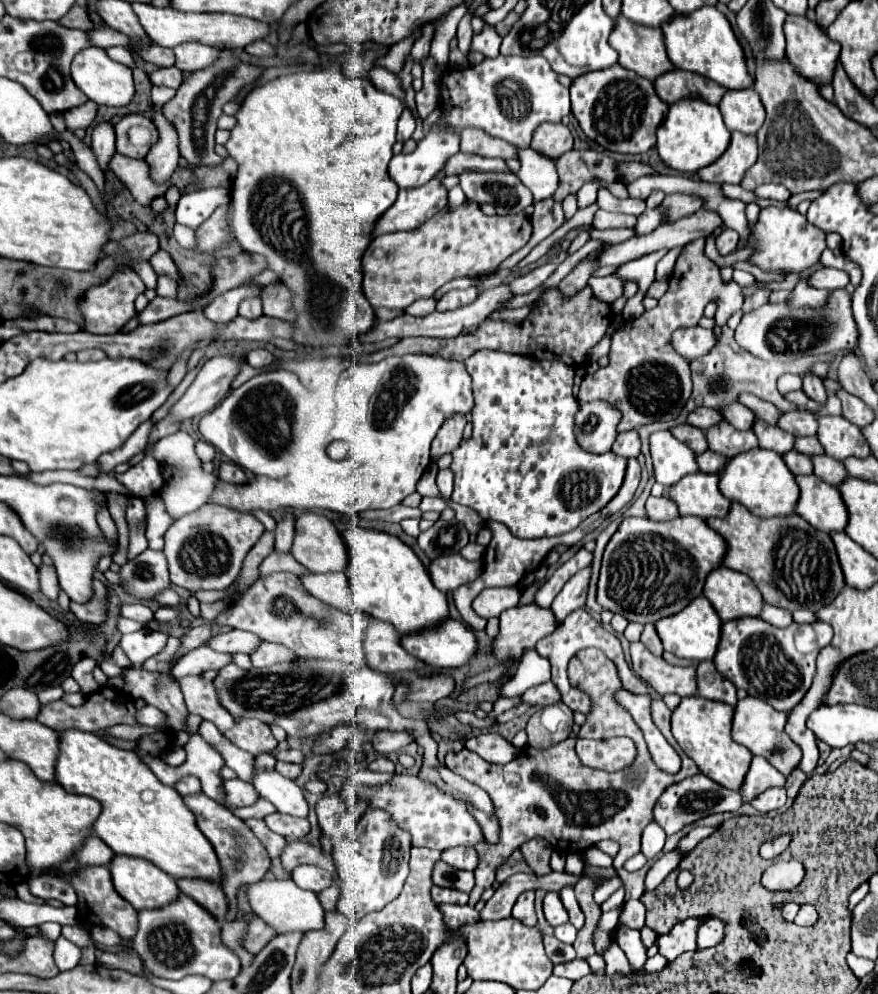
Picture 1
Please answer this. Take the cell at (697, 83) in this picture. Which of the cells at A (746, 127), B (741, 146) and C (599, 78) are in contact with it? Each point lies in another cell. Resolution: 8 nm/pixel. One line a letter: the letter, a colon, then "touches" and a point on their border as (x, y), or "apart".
A: touches (721, 98)
B: apart
C: touches (659, 96)

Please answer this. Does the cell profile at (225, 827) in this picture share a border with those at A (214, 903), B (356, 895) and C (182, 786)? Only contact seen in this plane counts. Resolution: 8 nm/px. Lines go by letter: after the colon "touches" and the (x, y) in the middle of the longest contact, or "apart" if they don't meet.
A: touches (226, 899)
B: apart
C: touches (191, 793)

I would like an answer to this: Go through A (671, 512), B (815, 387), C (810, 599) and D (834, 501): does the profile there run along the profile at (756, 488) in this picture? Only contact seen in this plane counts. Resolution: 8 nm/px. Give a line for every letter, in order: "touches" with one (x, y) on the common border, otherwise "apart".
A: apart
B: apart
C: touches (756, 514)
D: touches (798, 494)

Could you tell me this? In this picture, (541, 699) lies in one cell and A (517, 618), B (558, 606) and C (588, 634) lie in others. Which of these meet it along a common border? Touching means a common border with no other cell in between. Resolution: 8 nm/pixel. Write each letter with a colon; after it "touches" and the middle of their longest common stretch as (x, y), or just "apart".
A: apart
B: apart
C: touches (558, 689)

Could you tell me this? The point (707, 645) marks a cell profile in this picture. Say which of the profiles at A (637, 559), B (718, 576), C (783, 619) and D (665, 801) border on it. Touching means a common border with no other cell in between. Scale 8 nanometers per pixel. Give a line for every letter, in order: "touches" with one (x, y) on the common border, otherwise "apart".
A: touches (679, 611)
B: touches (713, 607)
C: apart
D: apart

